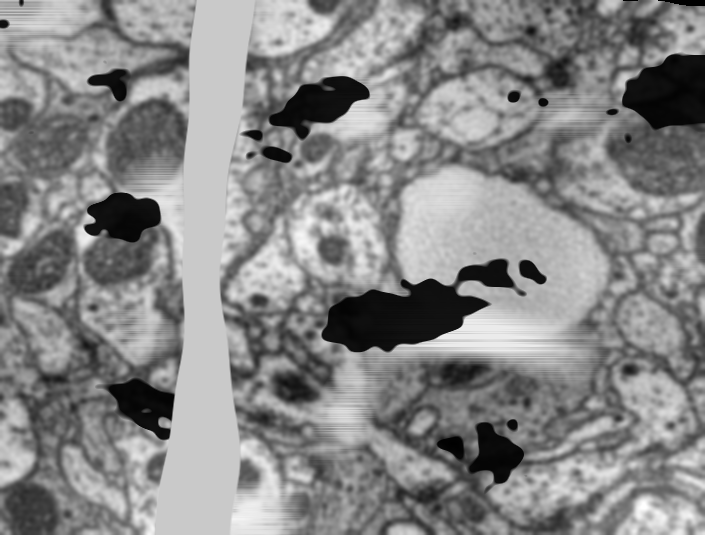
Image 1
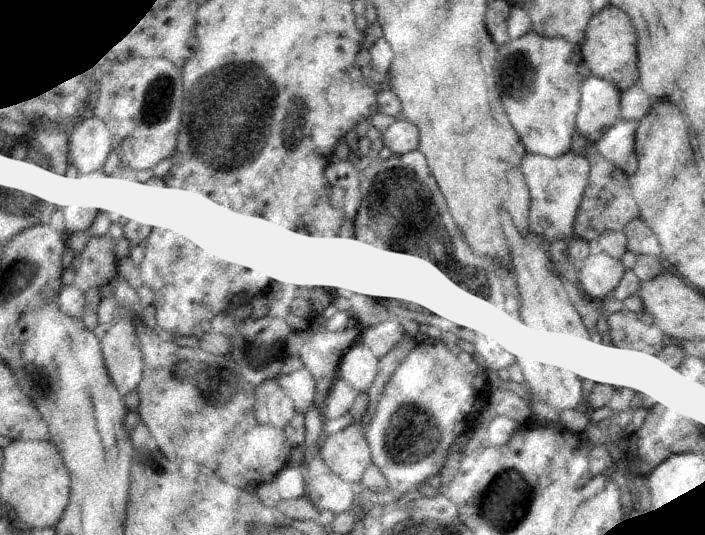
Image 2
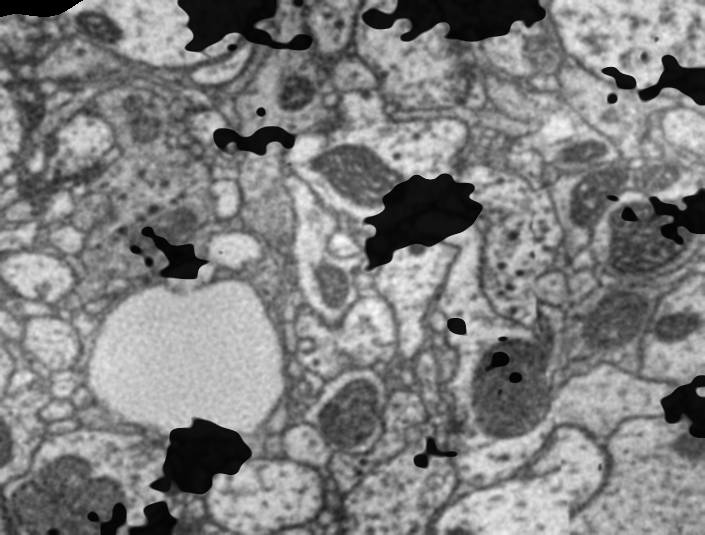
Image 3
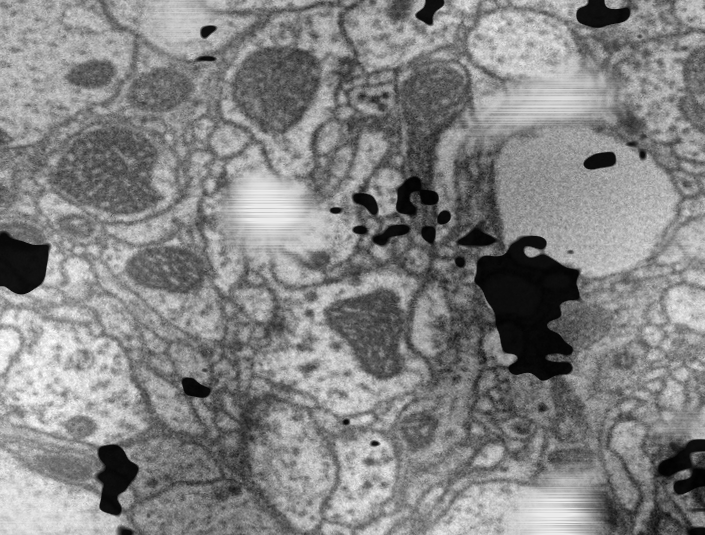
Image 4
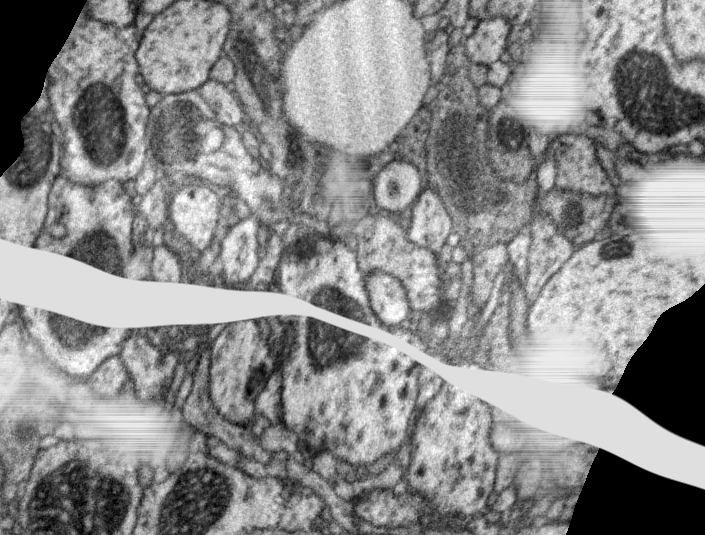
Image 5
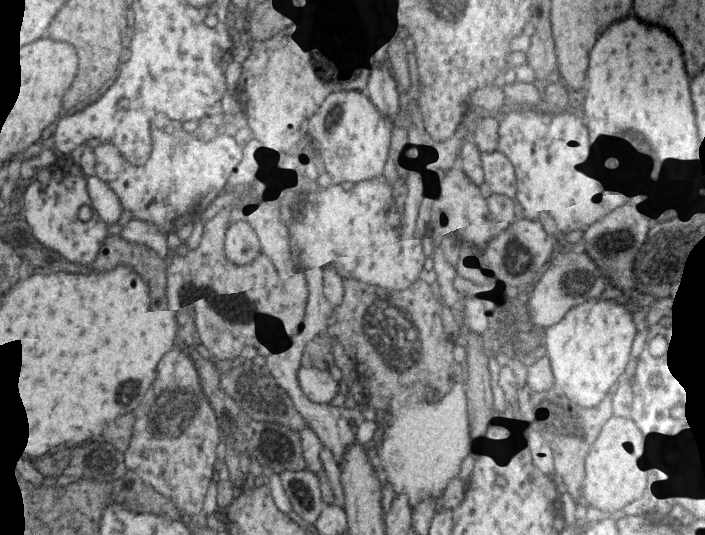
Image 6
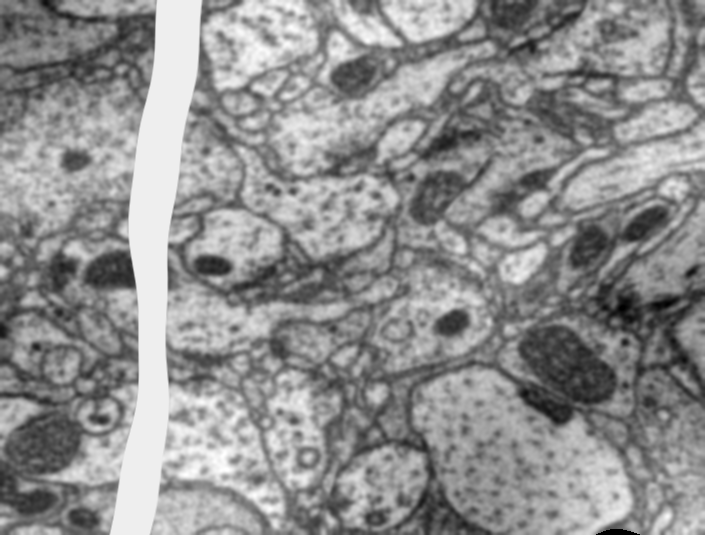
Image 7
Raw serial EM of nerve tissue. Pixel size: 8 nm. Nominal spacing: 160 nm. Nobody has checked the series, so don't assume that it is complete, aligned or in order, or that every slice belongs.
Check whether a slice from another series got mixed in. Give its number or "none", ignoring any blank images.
2

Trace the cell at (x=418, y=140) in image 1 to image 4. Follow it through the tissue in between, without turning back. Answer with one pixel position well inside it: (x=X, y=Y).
(x=488, y=95)

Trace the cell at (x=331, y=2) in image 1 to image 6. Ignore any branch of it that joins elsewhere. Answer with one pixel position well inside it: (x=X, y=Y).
(x=641, y=128)

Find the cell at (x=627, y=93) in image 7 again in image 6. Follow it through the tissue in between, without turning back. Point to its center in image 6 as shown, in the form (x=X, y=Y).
(x=439, y=533)

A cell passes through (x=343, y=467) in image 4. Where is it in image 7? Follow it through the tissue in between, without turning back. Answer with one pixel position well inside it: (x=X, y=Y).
(x=306, y=404)

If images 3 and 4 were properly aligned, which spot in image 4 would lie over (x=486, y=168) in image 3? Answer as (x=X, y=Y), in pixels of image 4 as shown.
(x=250, y=319)

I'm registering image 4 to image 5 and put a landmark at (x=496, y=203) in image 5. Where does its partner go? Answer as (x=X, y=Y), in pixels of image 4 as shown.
(x=547, y=386)

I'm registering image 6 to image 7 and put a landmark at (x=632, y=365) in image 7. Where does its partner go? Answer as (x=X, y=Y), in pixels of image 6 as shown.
(x=165, y=478)

